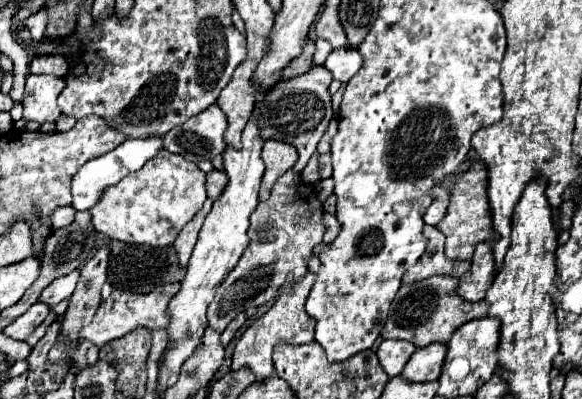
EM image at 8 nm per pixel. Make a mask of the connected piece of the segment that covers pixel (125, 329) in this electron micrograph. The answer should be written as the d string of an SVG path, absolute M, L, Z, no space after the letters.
M165 284L165 286L157 286L153 292L149 294L135 294L135 292L121 292L121 290L113 290L111 296L107 300L101 302L101 306L95 312L95 318L89 326L85 326L85 330L81 330L81 340L91 340L95 342L99 348L105 346L107 342L121 338L125 334L129 334L135 328L147 328L147 330L159 330L159 328L167 328L169 324L169 316L167 316L167 306L171 302L171 298L177 294L179 284Z

